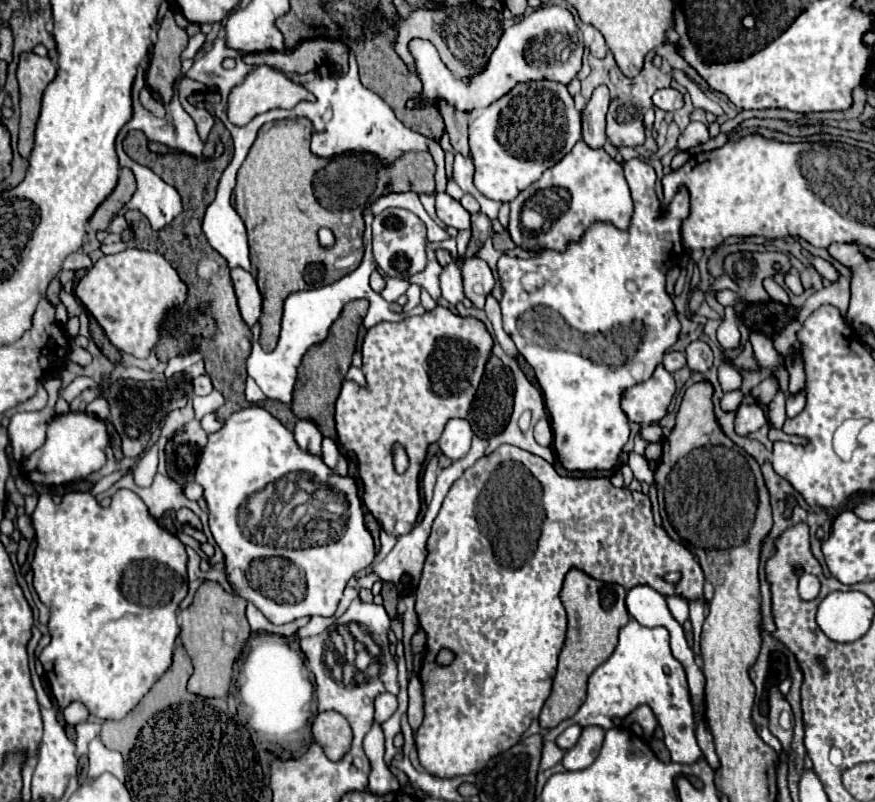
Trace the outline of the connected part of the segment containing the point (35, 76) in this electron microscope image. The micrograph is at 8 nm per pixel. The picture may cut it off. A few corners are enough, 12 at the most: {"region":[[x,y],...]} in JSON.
{"region":[[23,52],[17,67],[21,158],[33,150],[41,96],[57,76],[49,58]]}

